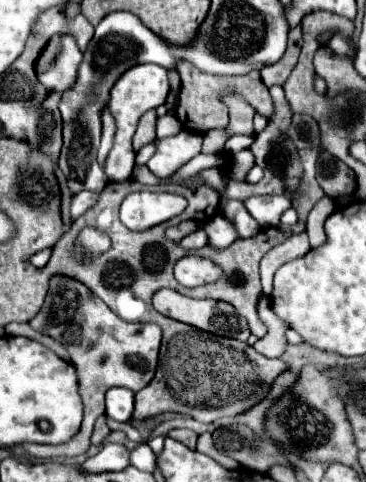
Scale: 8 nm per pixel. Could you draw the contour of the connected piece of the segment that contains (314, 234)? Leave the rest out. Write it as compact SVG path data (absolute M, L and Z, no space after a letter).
M325 196L311 209L307 217L306 233L309 234L311 248L317 248L325 242L324 223L335 210L335 200Z

